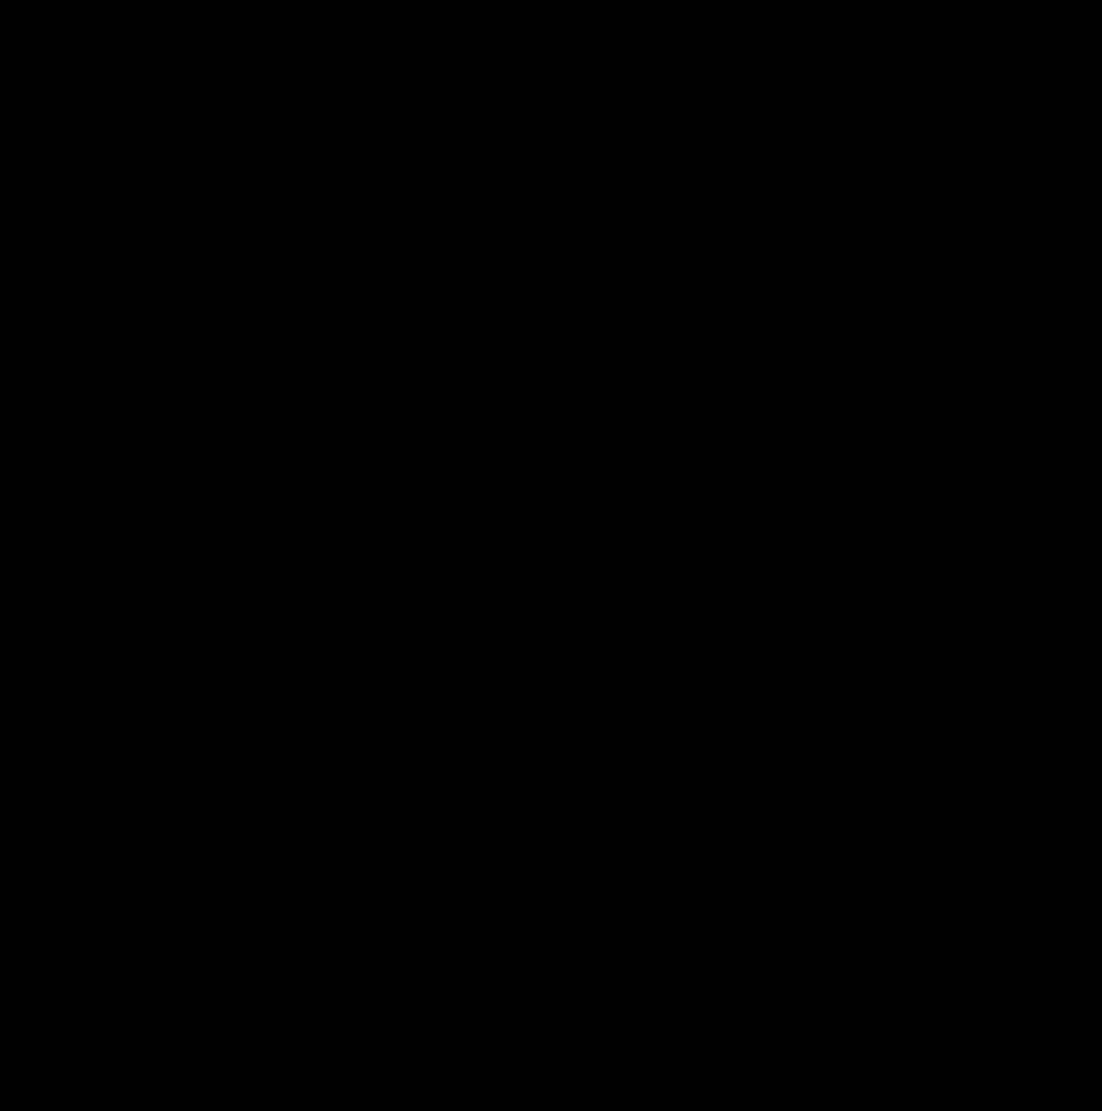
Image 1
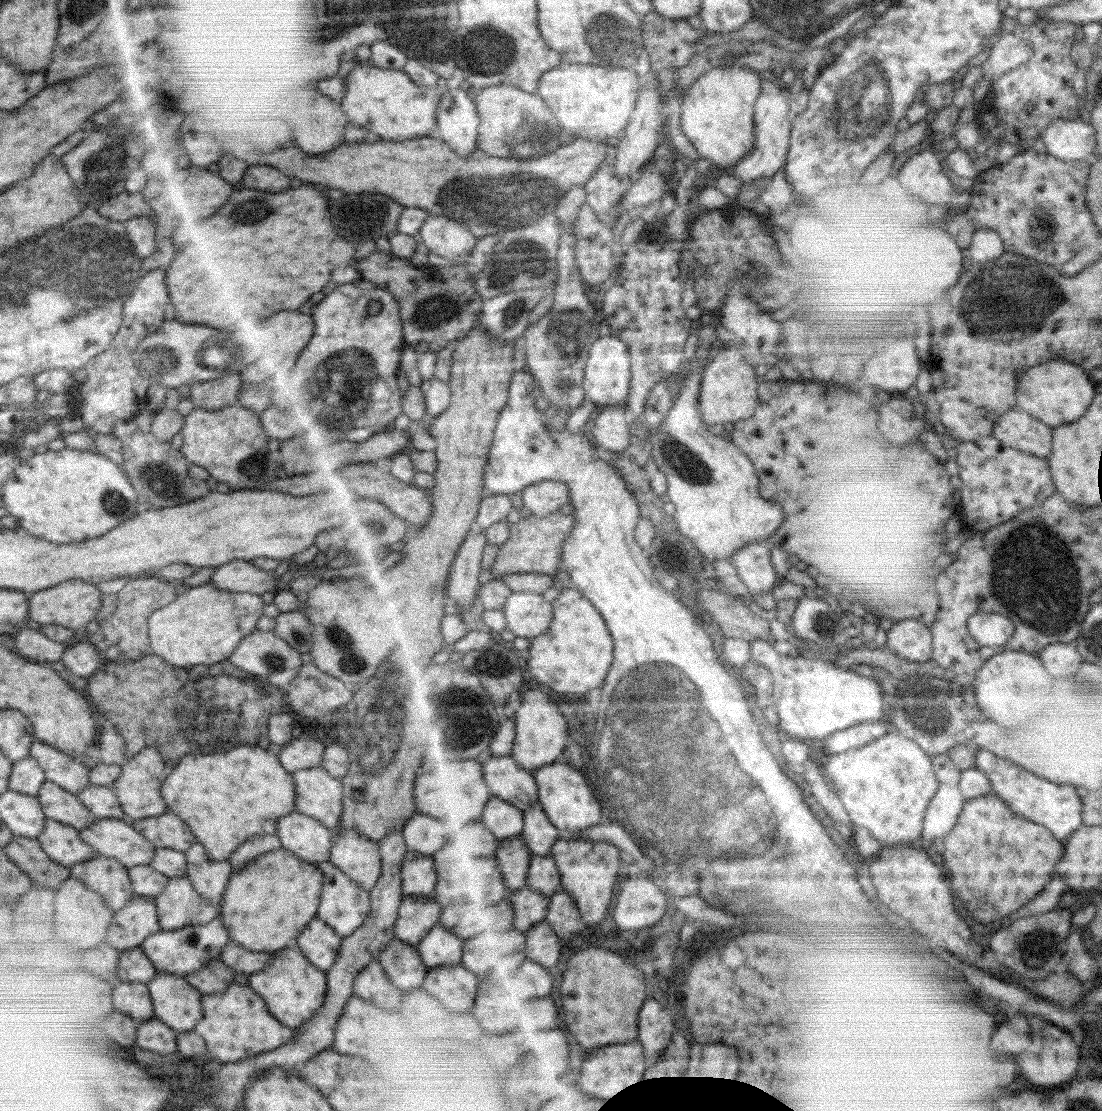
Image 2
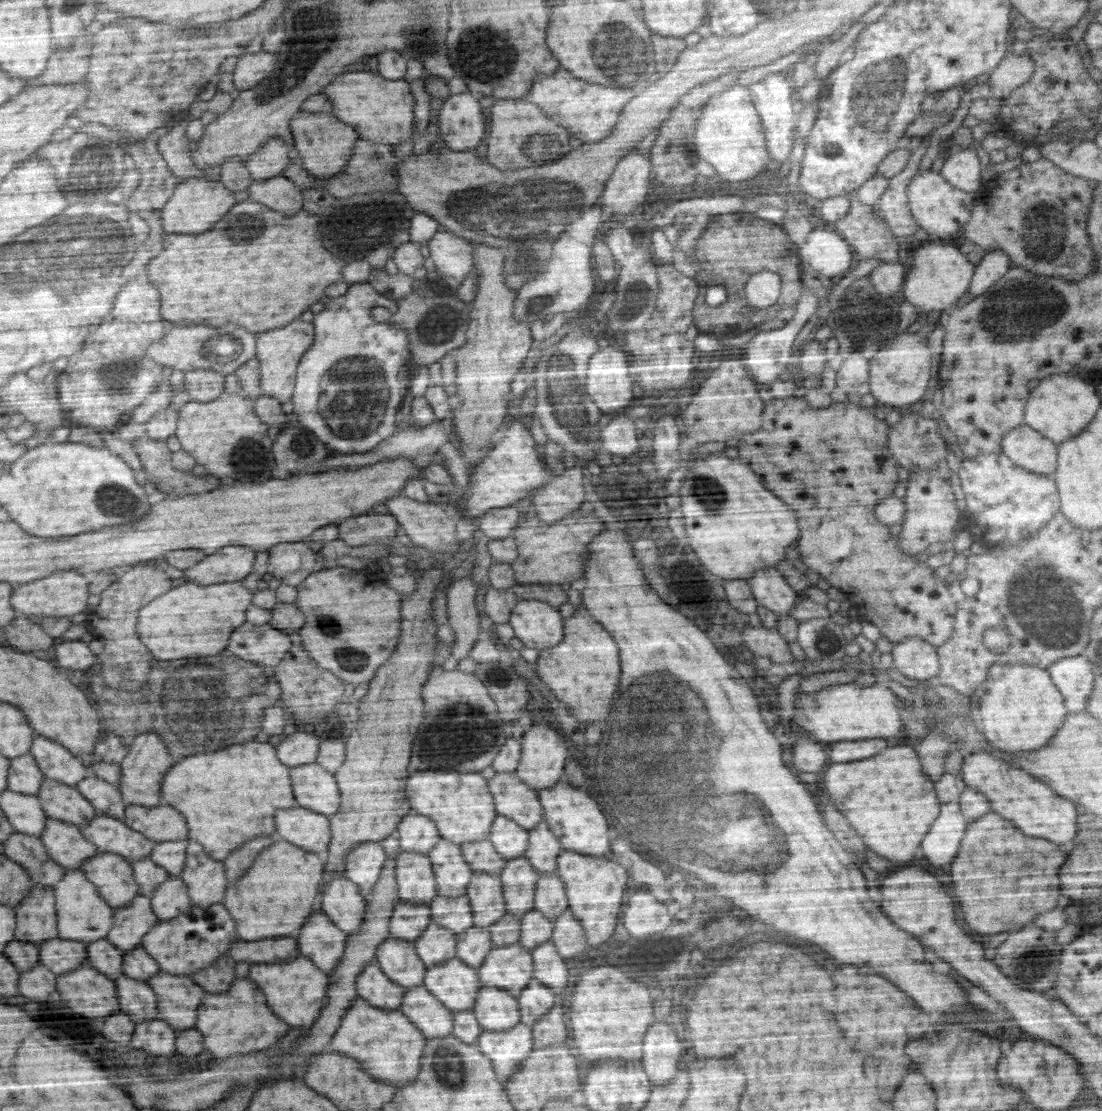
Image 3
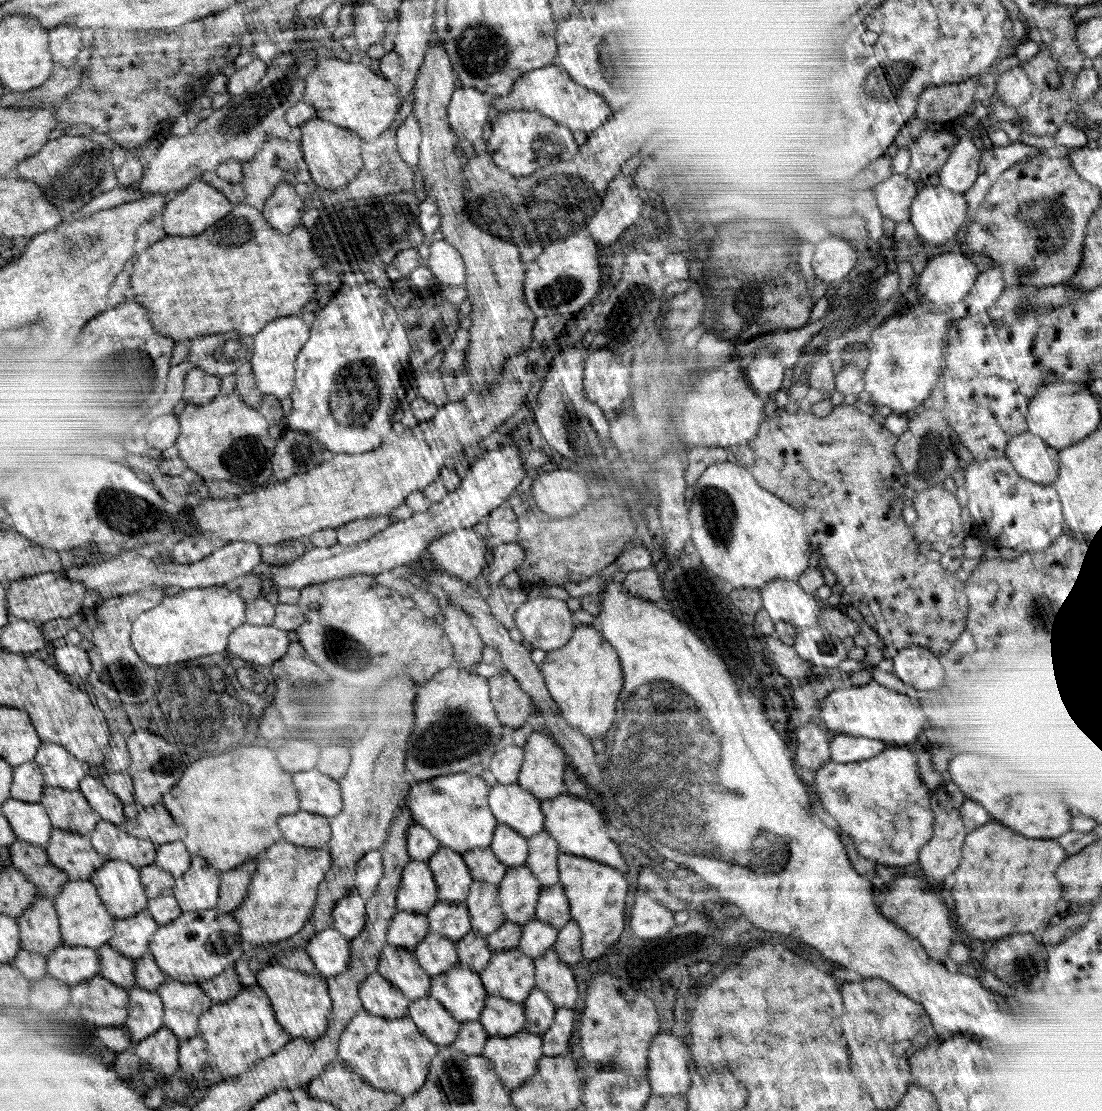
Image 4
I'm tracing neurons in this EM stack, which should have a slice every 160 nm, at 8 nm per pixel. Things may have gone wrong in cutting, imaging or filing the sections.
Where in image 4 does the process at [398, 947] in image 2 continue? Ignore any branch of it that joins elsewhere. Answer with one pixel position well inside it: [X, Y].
[400, 965]

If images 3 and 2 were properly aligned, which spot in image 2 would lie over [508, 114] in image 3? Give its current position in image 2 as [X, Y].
[504, 104]

